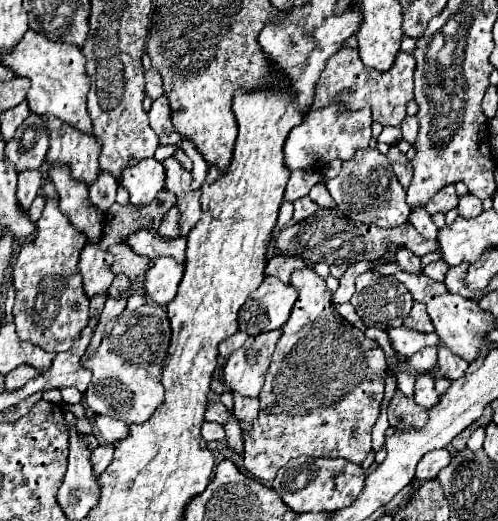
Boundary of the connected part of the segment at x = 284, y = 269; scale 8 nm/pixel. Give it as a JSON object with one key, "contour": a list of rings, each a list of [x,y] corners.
{"contour":[[[275,256],[275,258],[269,260],[269,264],[265,268],[265,274],[277,276],[281,282],[287,284],[291,272],[297,270],[297,268],[303,268],[303,266],[305,266],[305,262],[297,256]]]}

